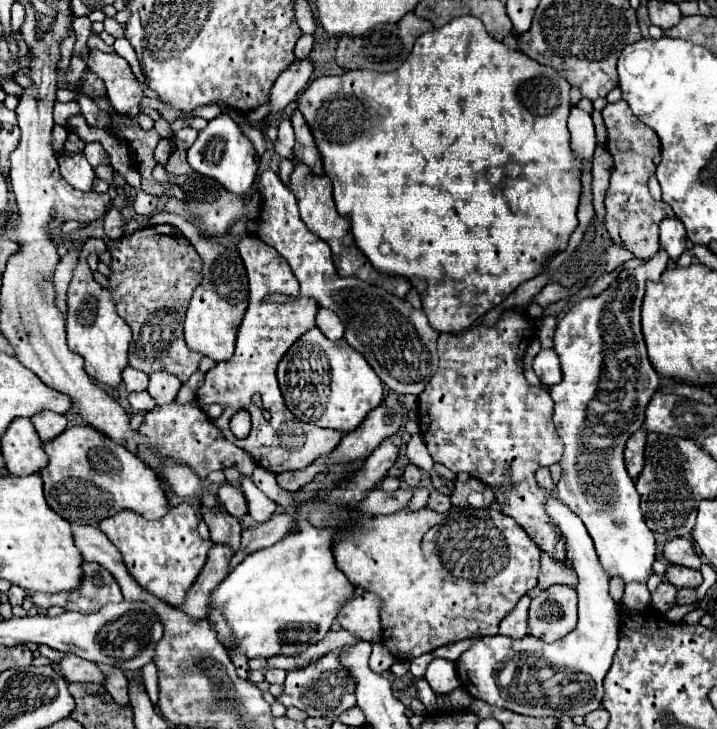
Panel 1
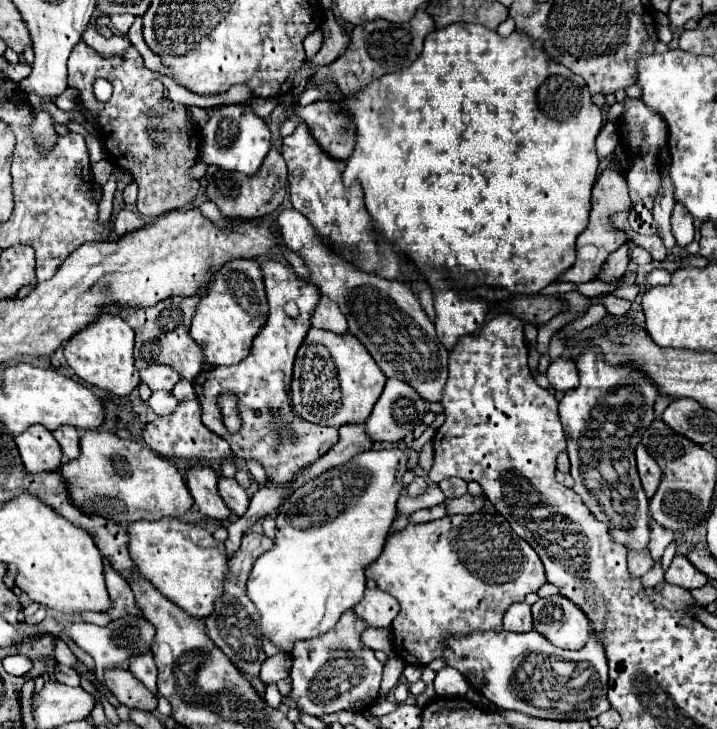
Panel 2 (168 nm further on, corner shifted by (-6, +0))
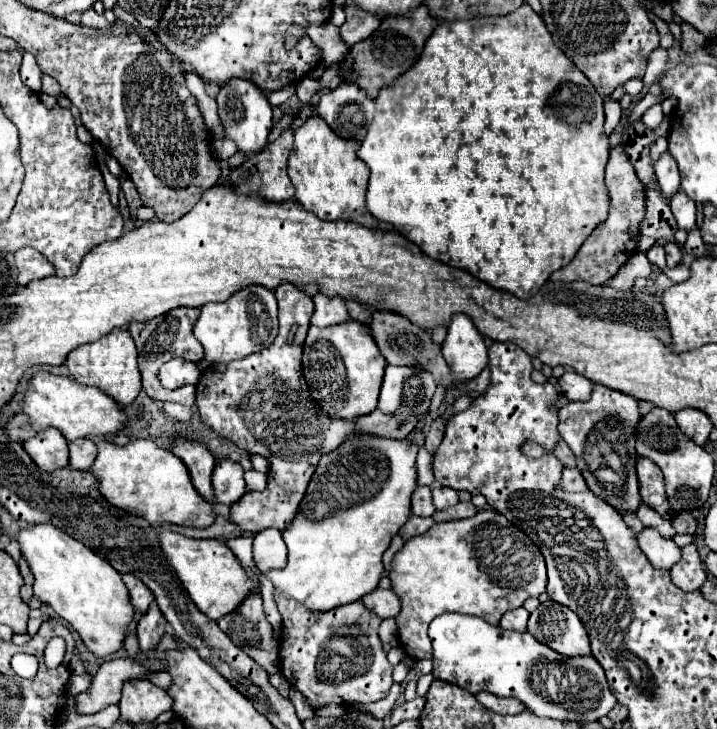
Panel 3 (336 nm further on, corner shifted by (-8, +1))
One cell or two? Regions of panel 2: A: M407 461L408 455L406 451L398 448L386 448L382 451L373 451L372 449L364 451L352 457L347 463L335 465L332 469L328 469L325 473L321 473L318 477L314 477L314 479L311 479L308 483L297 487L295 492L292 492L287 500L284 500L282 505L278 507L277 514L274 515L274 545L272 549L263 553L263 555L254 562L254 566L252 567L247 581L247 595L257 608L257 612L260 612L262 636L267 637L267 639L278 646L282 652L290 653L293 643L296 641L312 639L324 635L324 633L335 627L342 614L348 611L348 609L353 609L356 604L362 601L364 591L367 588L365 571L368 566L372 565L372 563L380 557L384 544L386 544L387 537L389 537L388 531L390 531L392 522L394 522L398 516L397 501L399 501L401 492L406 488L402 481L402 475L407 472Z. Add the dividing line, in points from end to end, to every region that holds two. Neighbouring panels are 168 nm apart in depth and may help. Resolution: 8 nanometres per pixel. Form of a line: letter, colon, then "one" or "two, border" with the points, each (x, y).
A: one

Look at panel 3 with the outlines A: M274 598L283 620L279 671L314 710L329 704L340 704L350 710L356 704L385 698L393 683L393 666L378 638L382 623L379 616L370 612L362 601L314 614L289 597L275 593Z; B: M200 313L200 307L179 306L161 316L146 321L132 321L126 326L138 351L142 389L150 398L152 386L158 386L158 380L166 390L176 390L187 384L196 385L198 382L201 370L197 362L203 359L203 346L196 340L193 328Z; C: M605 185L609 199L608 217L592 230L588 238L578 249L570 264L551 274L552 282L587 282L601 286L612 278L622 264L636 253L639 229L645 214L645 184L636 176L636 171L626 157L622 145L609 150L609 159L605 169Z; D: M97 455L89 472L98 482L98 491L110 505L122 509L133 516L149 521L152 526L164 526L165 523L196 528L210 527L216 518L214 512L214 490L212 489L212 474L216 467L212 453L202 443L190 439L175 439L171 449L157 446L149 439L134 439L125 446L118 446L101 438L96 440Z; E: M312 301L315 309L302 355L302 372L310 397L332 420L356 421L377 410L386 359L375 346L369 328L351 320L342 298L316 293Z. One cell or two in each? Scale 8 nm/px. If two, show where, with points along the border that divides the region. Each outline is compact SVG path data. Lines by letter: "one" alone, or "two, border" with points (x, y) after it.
A: one
B: two, border (196, 363), (184, 357), (174, 357), (158, 370), (157, 380)
C: one
D: two, border (171, 449), (185, 466), (193, 487), (205, 499), (214, 503)
E: two, border (350, 320), (323, 327), (311, 325)

